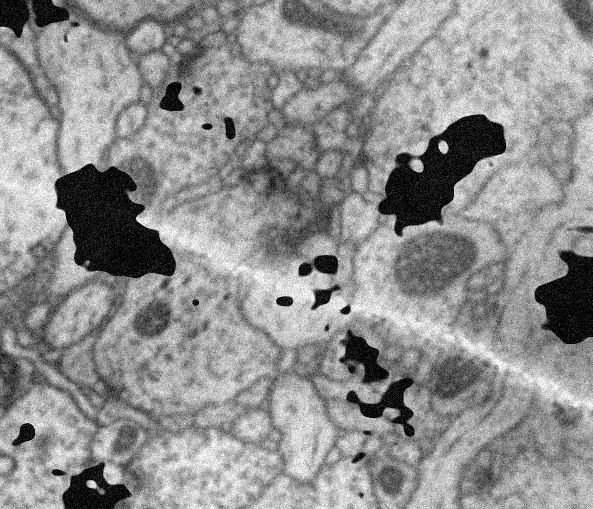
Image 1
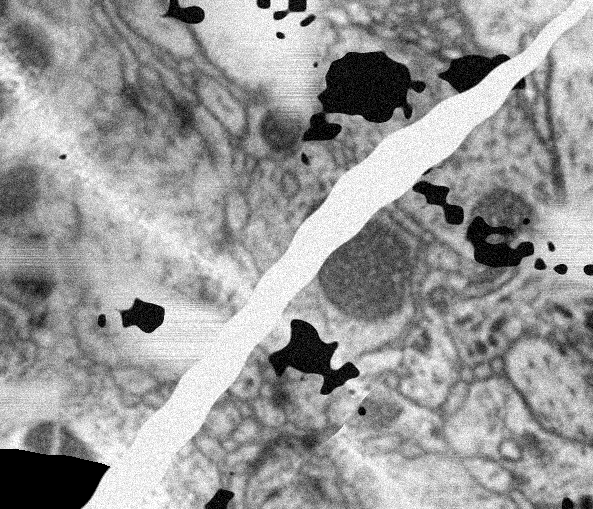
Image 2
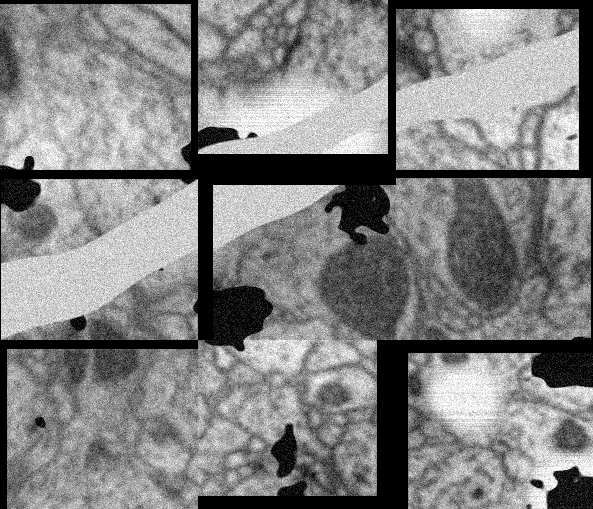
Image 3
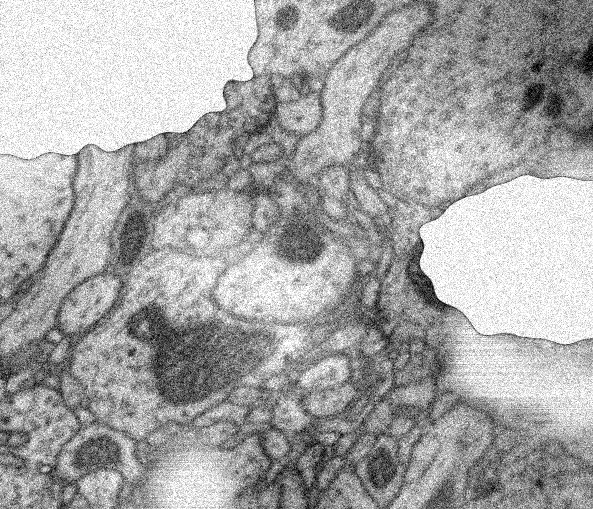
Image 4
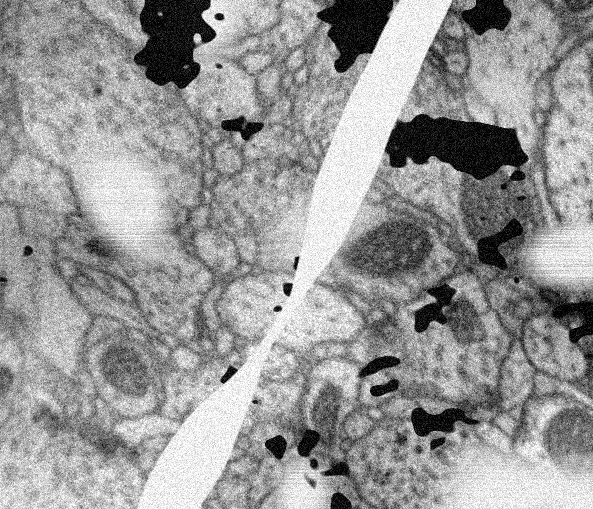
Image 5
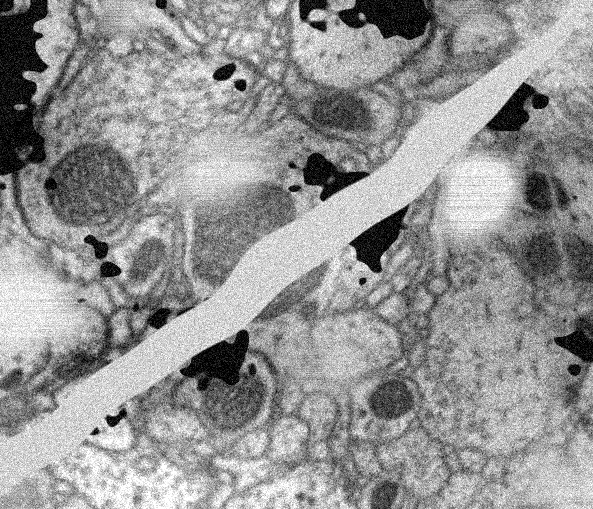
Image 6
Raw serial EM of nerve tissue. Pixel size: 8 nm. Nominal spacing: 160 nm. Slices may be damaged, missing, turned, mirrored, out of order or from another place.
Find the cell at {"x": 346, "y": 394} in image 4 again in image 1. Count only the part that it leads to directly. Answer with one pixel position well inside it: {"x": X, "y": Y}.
{"x": 346, "y": 418}

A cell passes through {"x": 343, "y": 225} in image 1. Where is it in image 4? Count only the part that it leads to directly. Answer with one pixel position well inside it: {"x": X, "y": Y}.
{"x": 368, "y": 201}

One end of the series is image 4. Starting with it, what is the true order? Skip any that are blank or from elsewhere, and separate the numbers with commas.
4, 1, 5, 3, 2, 6

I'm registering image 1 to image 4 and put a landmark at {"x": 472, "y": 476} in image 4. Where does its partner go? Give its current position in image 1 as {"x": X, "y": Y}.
{"x": 489, "y": 484}

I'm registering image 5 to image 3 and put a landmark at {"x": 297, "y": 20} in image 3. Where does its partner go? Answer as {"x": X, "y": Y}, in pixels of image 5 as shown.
{"x": 308, "y": 49}

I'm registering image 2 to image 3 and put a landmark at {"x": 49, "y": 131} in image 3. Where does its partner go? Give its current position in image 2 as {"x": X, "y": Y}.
{"x": 81, "y": 115}

